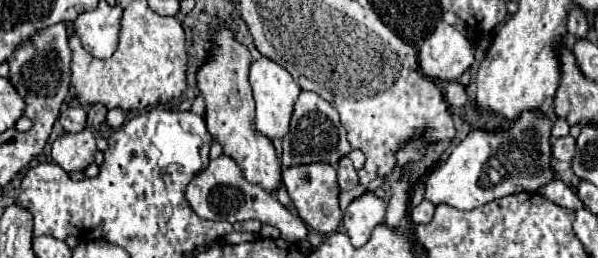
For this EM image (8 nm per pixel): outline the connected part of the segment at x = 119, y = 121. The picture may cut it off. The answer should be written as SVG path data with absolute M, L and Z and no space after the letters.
M113 108L113 110L107 112L107 120L105 120L105 124L107 124L109 128L117 130L119 126L123 126L123 122L125 122L125 112L123 112L121 108Z

